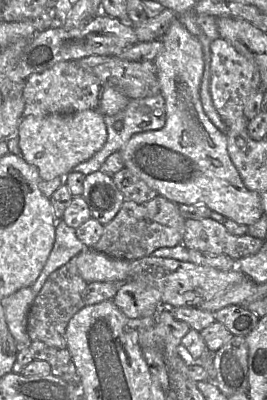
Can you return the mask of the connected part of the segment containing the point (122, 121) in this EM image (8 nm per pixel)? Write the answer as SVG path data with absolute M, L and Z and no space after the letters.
M162 93L146 98L130 99L121 112L104 116L107 140L90 159L73 168L85 176L98 171L105 160L120 151L137 133L162 129L166 124L165 99Z

